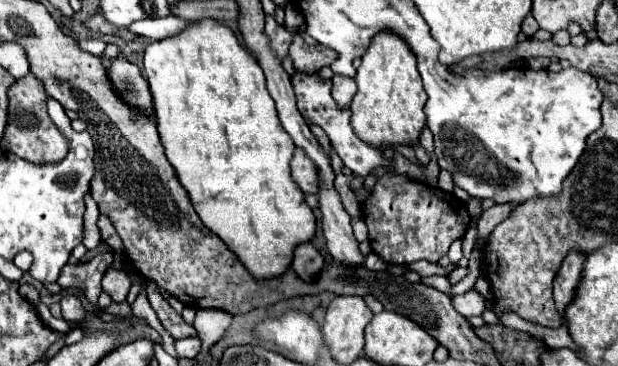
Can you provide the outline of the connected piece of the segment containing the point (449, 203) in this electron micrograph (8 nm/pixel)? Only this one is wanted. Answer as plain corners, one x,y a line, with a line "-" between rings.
387,173
375,183
371,197
361,205
361,213
369,227
373,253
389,265
409,265
421,259
437,263
447,255
453,241
463,239
471,223
467,205
459,203
455,195
395,173

